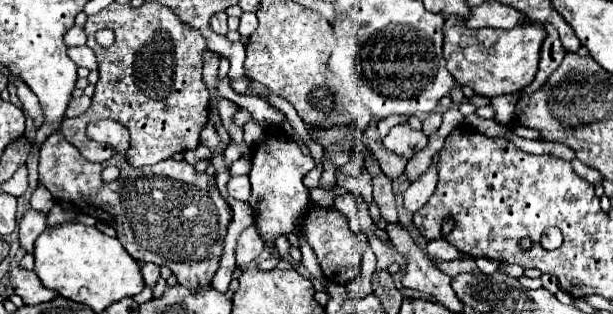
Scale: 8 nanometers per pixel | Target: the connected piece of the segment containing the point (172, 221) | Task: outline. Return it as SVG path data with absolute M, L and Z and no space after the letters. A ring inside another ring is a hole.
M111 119L89 123L87 137L109 143L119 157L111 157L105 163L82 159L83 163L79 165L81 153L63 137L61 131L55 131L41 147L39 183L49 189L55 201L73 203L79 211L99 221L107 221L117 231L117 239L133 259L169 267L179 285L191 291L209 287L219 267L223 237L233 219L231 207L221 197L215 177L195 171L195 167L187 161L175 159L165 159L153 167L131 169L123 157L129 149L129 131ZM105 165L119 167L121 173L117 183L103 183L101 171ZM201 249L205 253L201 253Z

